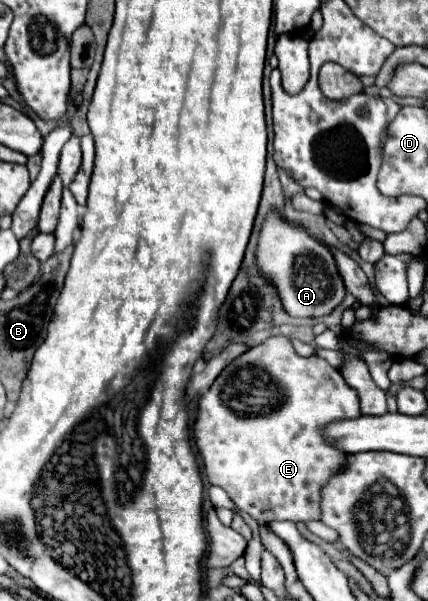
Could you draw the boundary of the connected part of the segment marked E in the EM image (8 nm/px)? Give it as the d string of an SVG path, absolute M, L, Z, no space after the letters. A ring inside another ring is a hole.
M272 336L272 338L266 338L262 344L258 346L252 346L250 350L246 350L242 356L238 356L236 360L232 360L222 372L220 376L214 380L214 384L208 388L208 392L200 394L198 398L198 414L196 414L196 422L194 422L194 440L196 440L196 448L200 452L200 458L202 458L202 464L204 464L204 472L210 480L210 484L214 486L220 486L228 492L228 496L232 498L232 502L244 510L246 514L250 514L254 520L260 520L260 524L268 524L270 520L300 520L304 522L304 518L310 518L310 520L320 520L320 488L324 486L324 482L328 482L328 478L344 464L346 460L346 454L338 452L336 448L328 446L324 436L320 436L320 430L324 428L324 424L332 422L332 420L342 420L342 418L354 418L354 416L360 416L360 402L358 402L358 394L356 390L352 390L342 374L332 368L324 358L320 356L310 356L310 358L302 358L294 352L292 348L292 342L286 338L286 336ZM244 396L262 396L264 398L264 404L260 406L250 406L246 404L242 398Z

